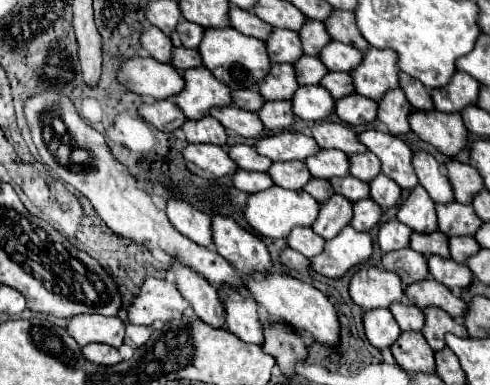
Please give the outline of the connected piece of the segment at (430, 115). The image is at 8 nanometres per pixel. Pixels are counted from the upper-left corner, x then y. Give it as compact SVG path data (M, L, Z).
M411 111L409 125L423 141L449 157L455 157L467 145L467 127L459 113Z

